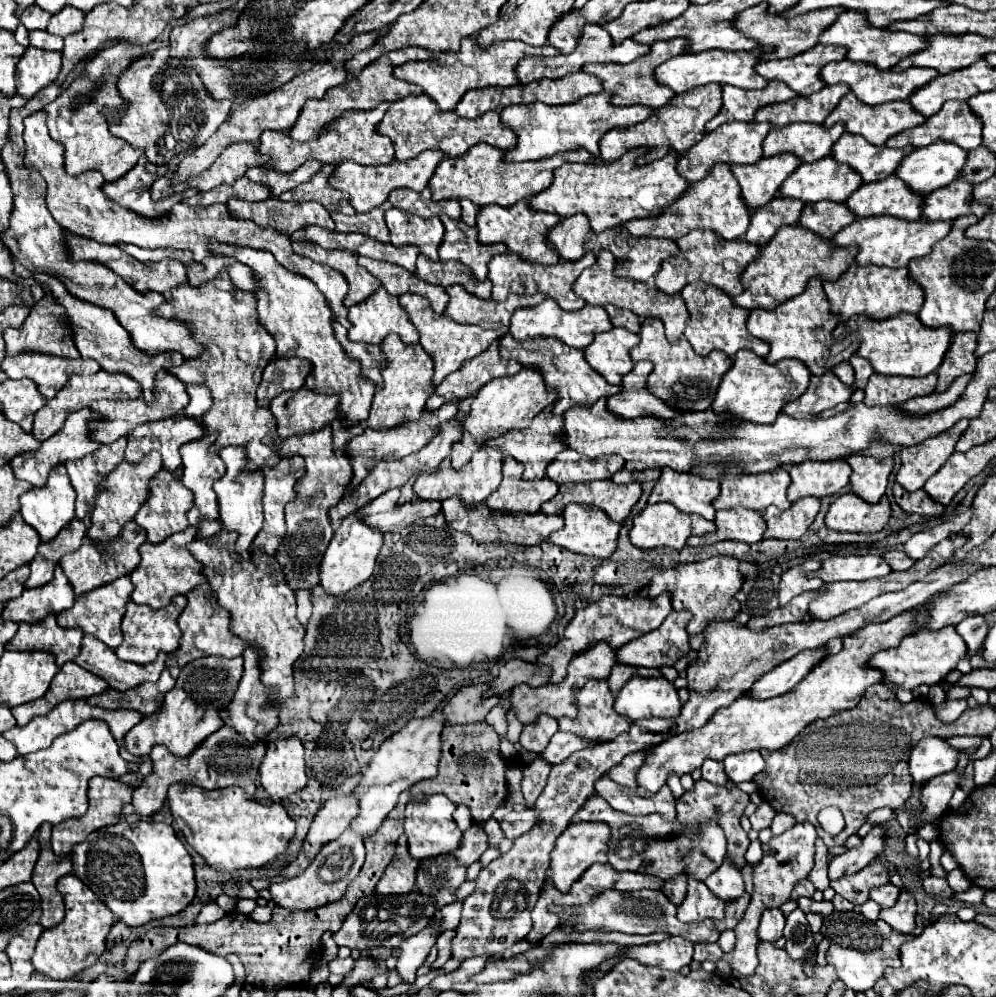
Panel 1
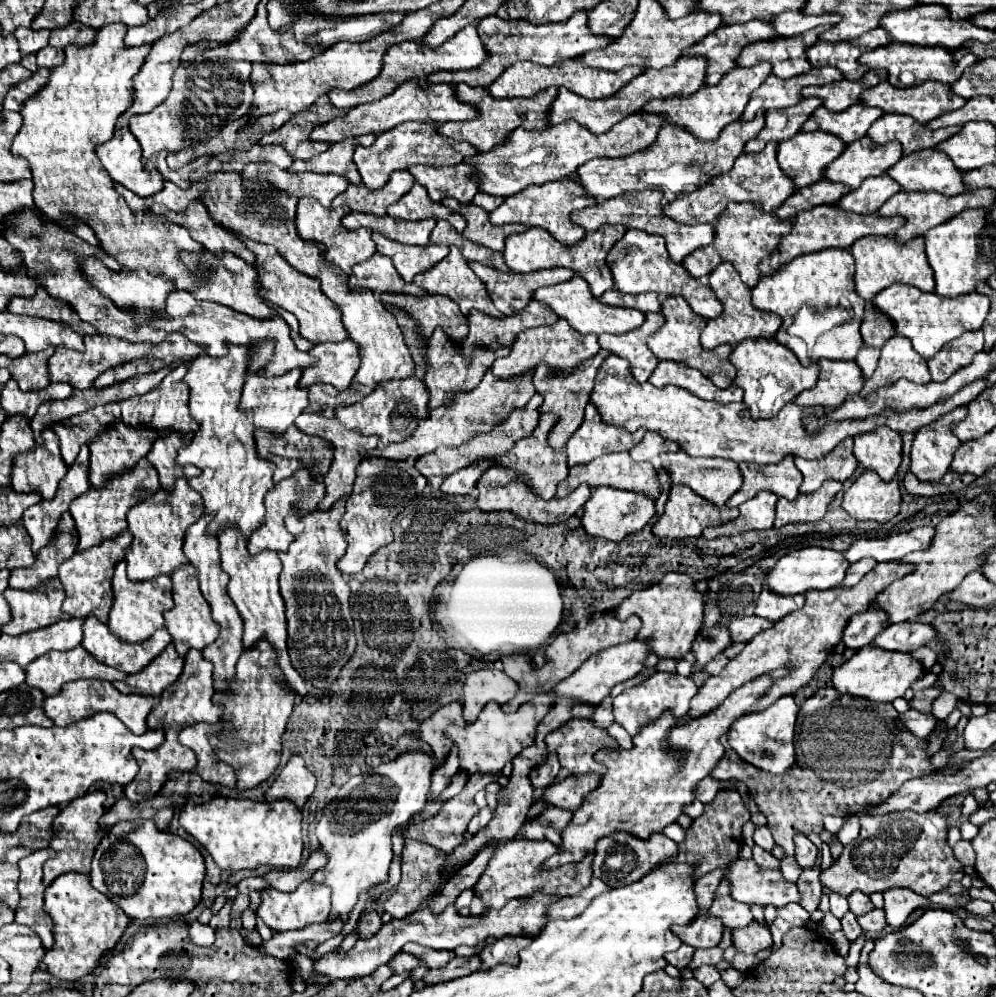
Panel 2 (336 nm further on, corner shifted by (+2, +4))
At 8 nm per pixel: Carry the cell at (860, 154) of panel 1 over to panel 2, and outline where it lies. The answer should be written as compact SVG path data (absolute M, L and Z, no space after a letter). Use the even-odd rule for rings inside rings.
M881 115L881 119L869 127L867 137L875 139L877 145L899 141L903 147L903 155L911 155L921 149L937 147L941 141L955 135L959 129L961 127L943 127L931 131L907 115Z

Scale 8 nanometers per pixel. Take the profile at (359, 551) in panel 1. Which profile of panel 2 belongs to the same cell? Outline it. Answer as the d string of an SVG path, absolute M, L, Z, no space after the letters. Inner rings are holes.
M371 457L361 461L357 467L357 479L353 493L347 499L347 511L341 519L341 529L347 539L347 551L339 559L337 567L341 573L359 573L367 559L381 549L383 545L393 541L391 533L391 521L415 499L423 493L423 487L427 485L427 479L407 461L391 461L391 459L379 459Z

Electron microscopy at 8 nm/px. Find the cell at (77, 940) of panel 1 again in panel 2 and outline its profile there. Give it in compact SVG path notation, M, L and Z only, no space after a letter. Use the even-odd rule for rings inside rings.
M65 873L59 875L47 889L45 889L45 911L51 915L55 927L55 945L45 951L43 963L51 975L63 981L77 981L91 973L103 953L111 951L117 941L121 939L129 917L115 907L105 895L91 887L89 875L81 873Z

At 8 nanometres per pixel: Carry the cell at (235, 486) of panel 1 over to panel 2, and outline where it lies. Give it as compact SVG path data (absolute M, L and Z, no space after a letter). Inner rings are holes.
M225 527L219 533L219 551L221 551L221 565L223 571L231 577L227 591L235 603L235 607L239 609L243 623L245 623L245 631L243 631L243 647L251 647L255 645L263 635L267 635L269 643L275 647L277 655L279 655L279 667L283 669L285 681L287 685L299 693L305 695L307 693L307 683L303 681L303 677L291 667L289 655L287 655L287 621L285 621L285 605L279 593L279 573L281 573L281 561L277 552L264 550L256 555L251 555L247 551L247 539L245 535L237 529L237 527Z

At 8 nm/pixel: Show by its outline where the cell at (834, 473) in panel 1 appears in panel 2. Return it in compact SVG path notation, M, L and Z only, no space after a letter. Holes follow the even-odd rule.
M847 437L831 453L823 455L821 459L795 457L795 465L803 473L801 493L817 491L829 479L843 483L845 479L853 475L857 467L857 459L853 457L853 439Z

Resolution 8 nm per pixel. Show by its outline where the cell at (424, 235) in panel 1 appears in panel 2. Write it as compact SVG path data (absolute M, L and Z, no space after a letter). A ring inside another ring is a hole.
M415 183L411 187L409 193L405 193L395 205L389 207L387 215L395 217L395 219L405 219L405 221L421 221L421 219L445 219L449 221L455 231L463 231L465 229L465 219L453 211L449 211L447 207L443 207L441 203L435 203L429 199L427 191Z

